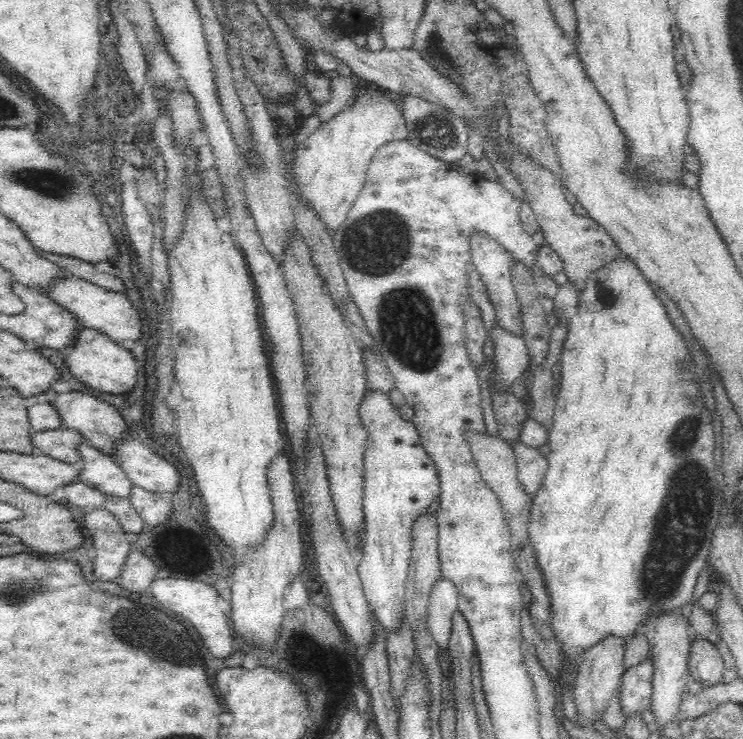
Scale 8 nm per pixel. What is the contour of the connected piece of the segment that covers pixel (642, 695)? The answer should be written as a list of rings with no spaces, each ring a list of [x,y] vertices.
[[[646,657],[640,664],[631,666],[623,672],[620,680],[620,703],[625,716],[630,718],[632,714],[641,714],[650,707],[652,696],[652,680],[654,668],[651,657]]]

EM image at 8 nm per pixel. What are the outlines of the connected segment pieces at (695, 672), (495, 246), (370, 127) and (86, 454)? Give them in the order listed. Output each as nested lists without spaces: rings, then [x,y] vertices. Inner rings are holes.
[[[698,635],[691,641],[687,663],[690,680],[702,681],[704,687],[720,683],[725,672],[716,645]]]
[[[480,231],[472,234],[470,245],[471,265],[480,274],[484,285],[487,287],[488,297],[495,309],[496,324],[514,335],[523,336],[522,305],[516,299],[514,283],[512,283],[514,258],[492,236],[481,234]]]
[[[356,86],[354,102],[350,106],[346,105],[308,138],[297,143],[296,158],[290,167],[298,197],[318,213],[320,221],[334,234],[346,220],[350,207],[362,190],[376,150],[389,142],[403,141],[407,134],[402,109],[395,95],[374,86]]]
[[[88,444],[78,446],[78,451],[82,455],[83,468],[77,480],[113,497],[130,496],[132,482],[111,455]]]

